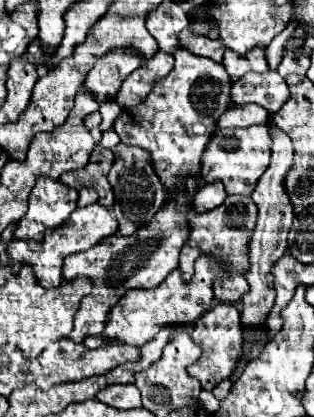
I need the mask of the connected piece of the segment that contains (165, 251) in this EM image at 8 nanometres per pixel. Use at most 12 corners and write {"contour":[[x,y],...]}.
{"contour":[[190,197],[130,237],[64,259],[92,279],[68,339],[102,333],[124,289],[158,287],[178,267]]}

